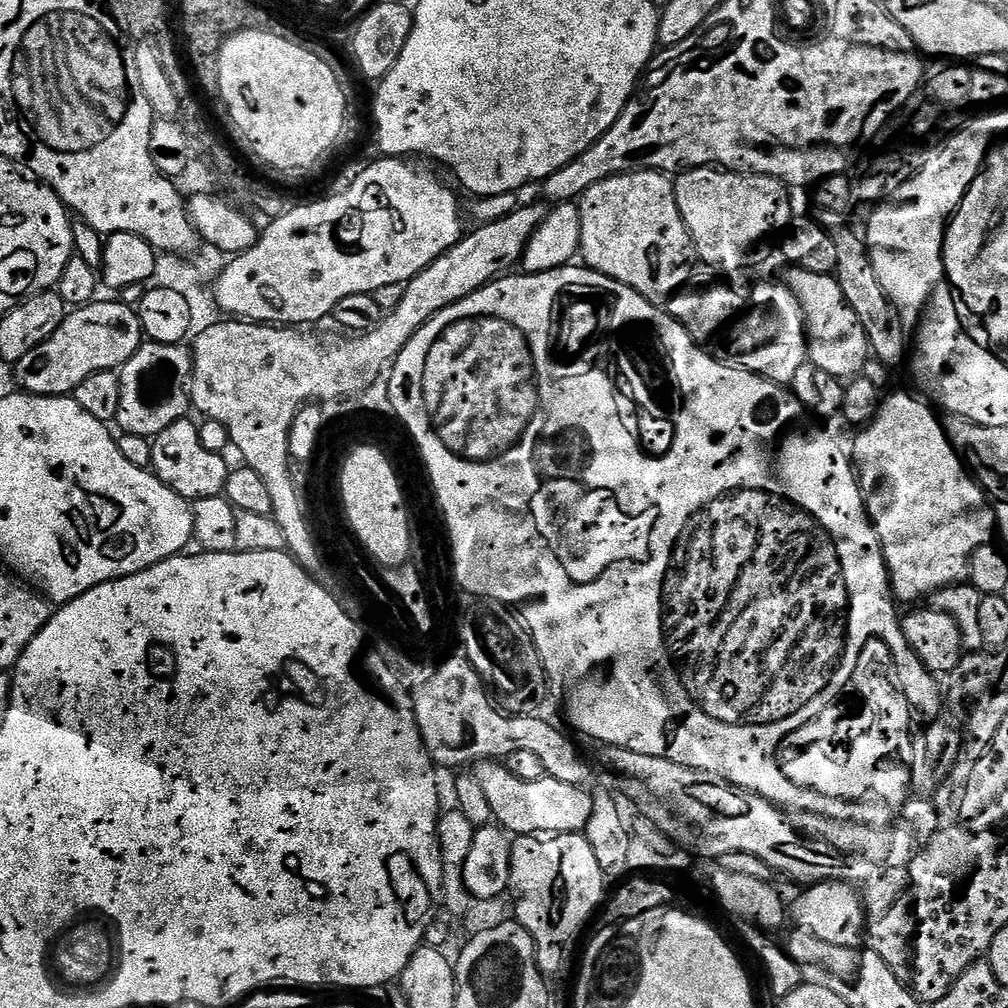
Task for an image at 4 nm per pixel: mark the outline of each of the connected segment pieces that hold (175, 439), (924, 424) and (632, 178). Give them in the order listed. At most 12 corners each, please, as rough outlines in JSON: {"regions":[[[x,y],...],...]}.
{"regions":[[[191,419],[151,441],[151,471],[186,502],[219,496],[229,465]],[[887,393],[850,459],[893,597],[967,581],[996,518],[941,417]],[[665,173],[579,197],[578,256],[653,302],[689,283]]]}

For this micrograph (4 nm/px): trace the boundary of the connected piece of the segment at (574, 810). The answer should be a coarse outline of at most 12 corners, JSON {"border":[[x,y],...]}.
{"border":[[481,760],[474,775],[508,834],[583,833],[593,793],[545,774],[514,778]]}

